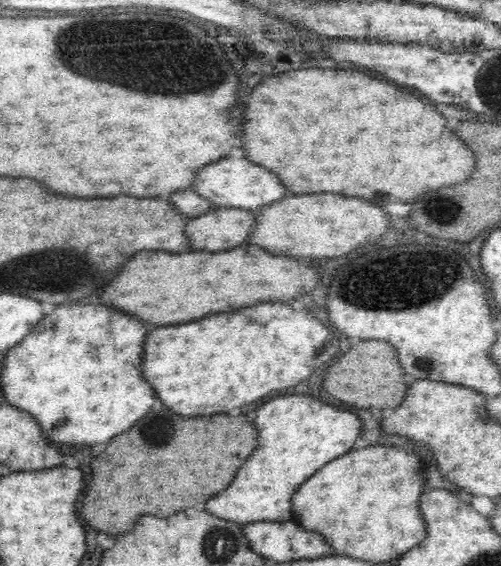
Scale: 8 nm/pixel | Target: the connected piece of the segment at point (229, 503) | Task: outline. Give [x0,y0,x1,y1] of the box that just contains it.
[207,395,361,525]

